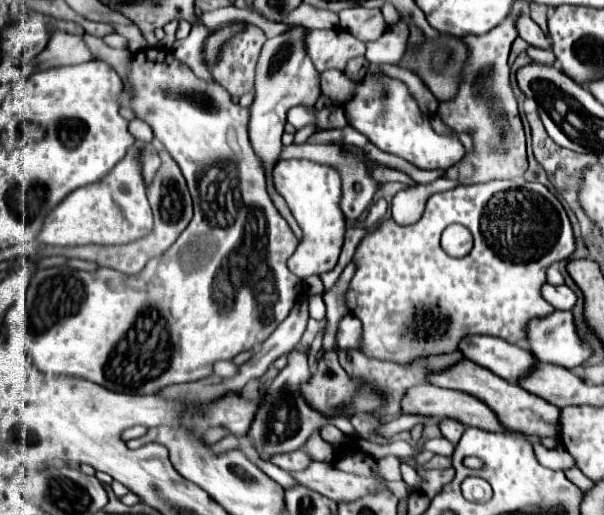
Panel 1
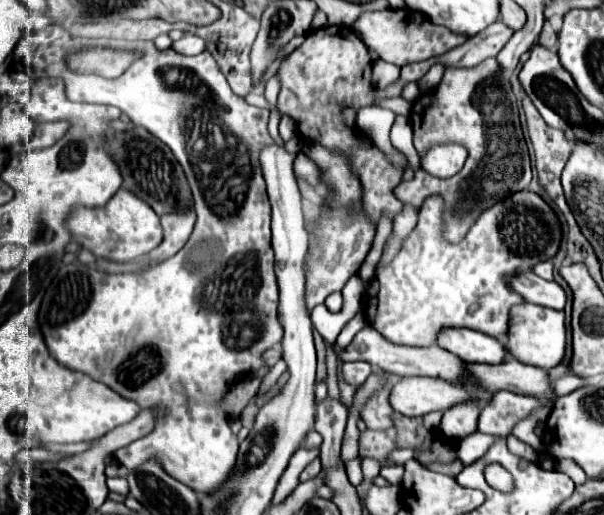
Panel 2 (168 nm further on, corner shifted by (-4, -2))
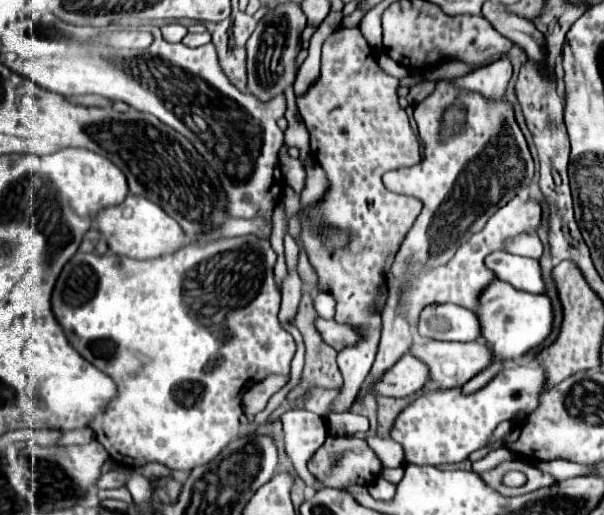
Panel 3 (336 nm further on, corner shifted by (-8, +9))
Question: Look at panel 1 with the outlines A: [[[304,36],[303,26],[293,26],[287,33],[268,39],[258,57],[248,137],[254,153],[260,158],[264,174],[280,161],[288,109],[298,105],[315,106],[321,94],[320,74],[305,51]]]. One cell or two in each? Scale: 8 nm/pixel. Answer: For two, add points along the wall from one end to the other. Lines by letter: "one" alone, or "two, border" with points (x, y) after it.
A: one

